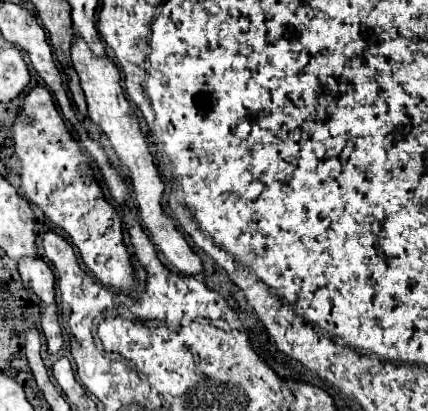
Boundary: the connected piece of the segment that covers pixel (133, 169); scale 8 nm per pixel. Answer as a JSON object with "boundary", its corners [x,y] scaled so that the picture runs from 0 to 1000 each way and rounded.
{"boundary":[[[180,88],[171,112],[166,112],[166,146],[171,146],[171,165],[185,180],[189,195],[189,214],[199,224],[203,238],[203,263],[208,263],[208,287],[236,307],[241,326],[255,336],[269,375],[283,389],[283,404],[297,423],[297,438],[311,457],[311,477],[315,477],[315,496],[320,511],[329,521],[329,535],[339,540],[357,594],[367,599],[367,608],[386,623],[386,633],[409,652],[409,662],[432,667],[432,672],[465,672],[474,662],[474,642],[470,628],[442,603],[437,584],[428,579],[428,569],[418,560],[409,560],[404,535],[381,516],[376,506],[376,472],[381,472],[381,443],[371,433],[367,404],[343,365],[343,345],[329,326],[325,311],[325,287],[315,277],[315,268],[301,258],[292,224],[278,204],[283,185],[273,161],[264,156],[259,141],[222,141],[222,131],[203,117],[203,107]]]}

